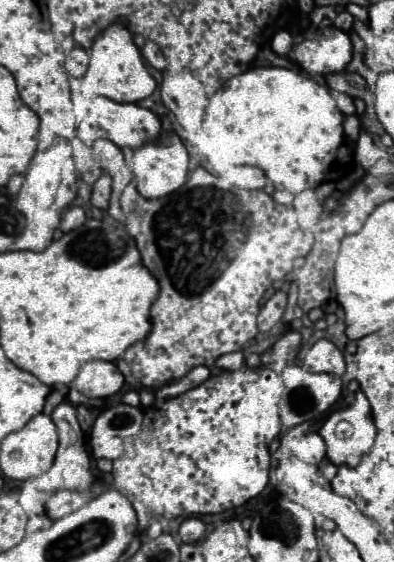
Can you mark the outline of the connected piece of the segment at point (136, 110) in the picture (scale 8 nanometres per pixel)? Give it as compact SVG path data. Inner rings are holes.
M96 97L92 101L90 109L88 109L88 115L82 119L80 127L76 129L76 135L84 143L92 143L96 139L110 139L118 147L136 149L142 143L158 139L160 131L162 131L160 129L160 121L150 109L144 109L140 105L134 105L134 103L116 103L116 101L106 99L106 97Z

